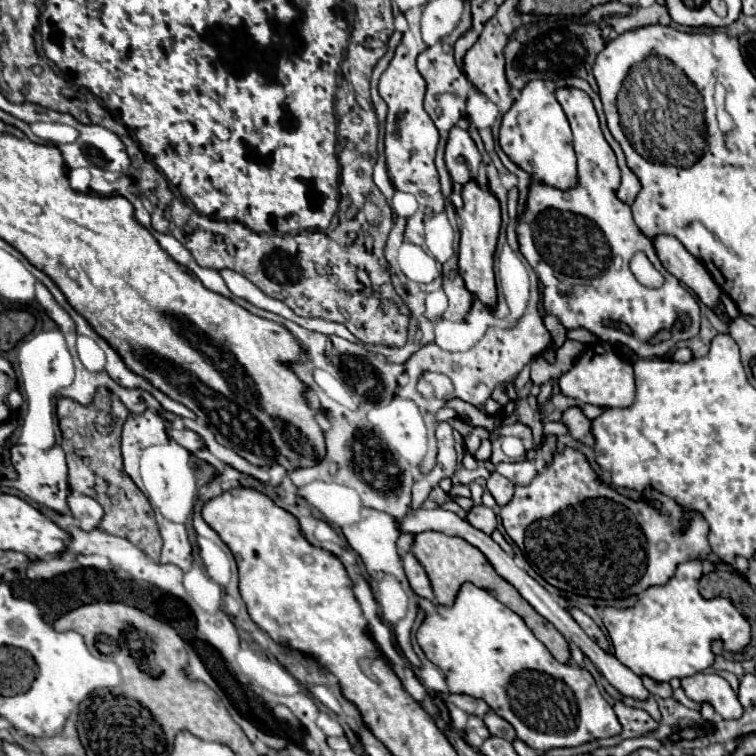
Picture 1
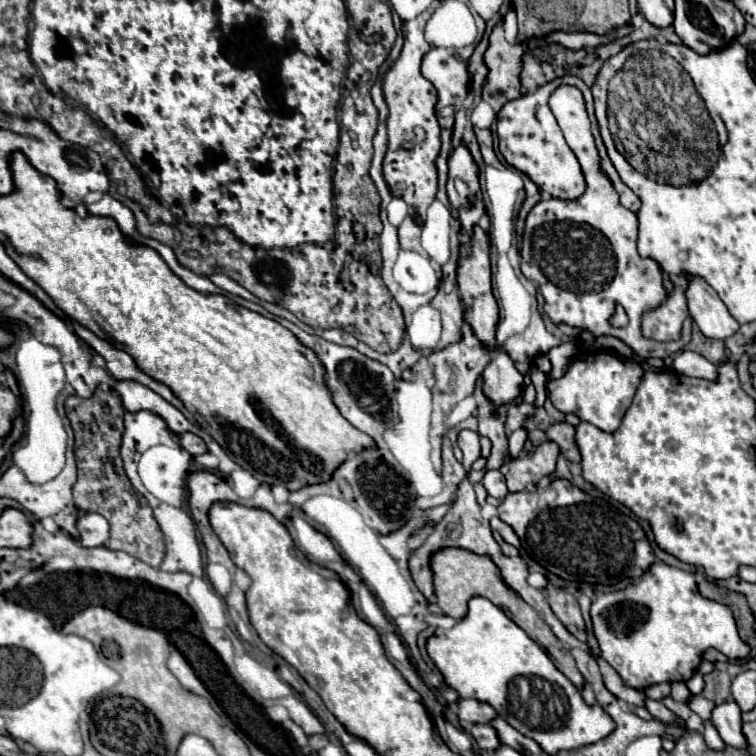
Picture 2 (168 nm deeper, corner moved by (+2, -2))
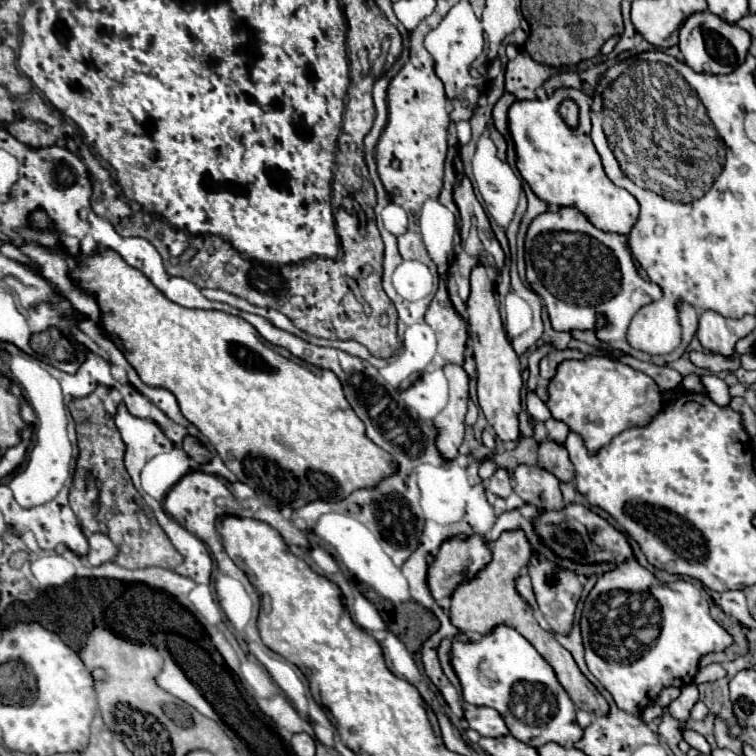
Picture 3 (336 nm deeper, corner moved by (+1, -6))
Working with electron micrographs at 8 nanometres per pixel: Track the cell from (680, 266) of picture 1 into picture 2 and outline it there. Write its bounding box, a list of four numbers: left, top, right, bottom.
[686,278,740,340]

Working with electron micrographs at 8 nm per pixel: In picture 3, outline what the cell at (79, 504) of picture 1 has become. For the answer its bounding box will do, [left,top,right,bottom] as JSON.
[85,532,117,566]

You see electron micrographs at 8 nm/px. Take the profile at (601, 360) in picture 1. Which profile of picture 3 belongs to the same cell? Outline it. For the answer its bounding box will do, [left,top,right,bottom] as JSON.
[547,356,661,452]

